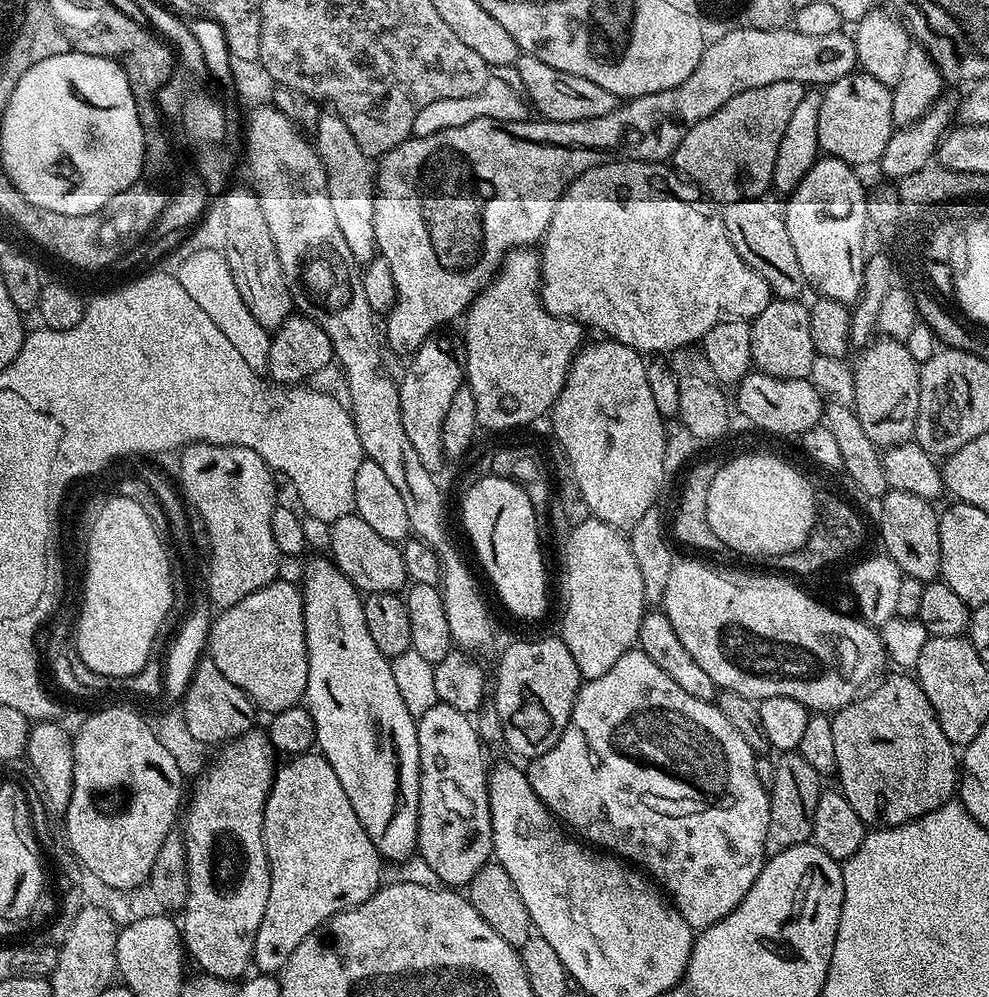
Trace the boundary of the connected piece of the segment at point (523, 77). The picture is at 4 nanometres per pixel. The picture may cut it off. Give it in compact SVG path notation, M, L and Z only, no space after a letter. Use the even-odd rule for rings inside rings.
M527 54L521 55L516 61L515 72L517 78L520 79L519 87L523 95L530 101L535 111L536 108L540 111L537 113L545 120L557 120L558 122L589 120L598 118L602 114L610 114L618 104L617 97L602 90L602 86L594 86L594 82L586 78L578 78L578 74L566 74L562 70L554 70L554 66L546 66L546 62Z

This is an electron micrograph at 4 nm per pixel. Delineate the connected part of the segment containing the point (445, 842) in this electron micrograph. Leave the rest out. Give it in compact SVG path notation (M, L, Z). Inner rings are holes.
M437 703L426 710L416 721L416 733L418 734L418 750L420 751L420 801L418 802L418 838L416 847L418 854L426 858L426 862L434 869L434 874L438 874L440 884L444 886L467 886L471 879L474 878L484 864L493 859L492 851L492 819L490 818L490 802L488 801L488 773L489 769L484 768L484 751L485 745L482 743L480 734L476 730L473 717L462 710L454 710L454 706L449 704Z

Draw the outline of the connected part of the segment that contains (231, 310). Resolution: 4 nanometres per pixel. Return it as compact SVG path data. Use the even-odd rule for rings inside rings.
M214 250L196 254L182 268L182 279L179 281L185 287L186 294L189 294L190 298L217 323L218 330L233 343L238 354L245 359L247 366L263 375L268 369L272 345L271 333L269 329L258 325L257 319L247 309L246 302L242 301L238 286L230 275L229 264L224 261L224 255Z

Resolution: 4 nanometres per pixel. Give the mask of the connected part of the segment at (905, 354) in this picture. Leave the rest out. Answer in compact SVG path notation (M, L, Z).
M880 338L869 343L868 347L863 349L861 356L864 357L861 358L860 365L855 365L853 374L853 405L858 422L862 422L862 430L866 430L870 442L874 442L876 447L881 450L911 441L916 430L916 419L918 418L921 365L917 364L914 358L910 358L907 343L893 338Z

